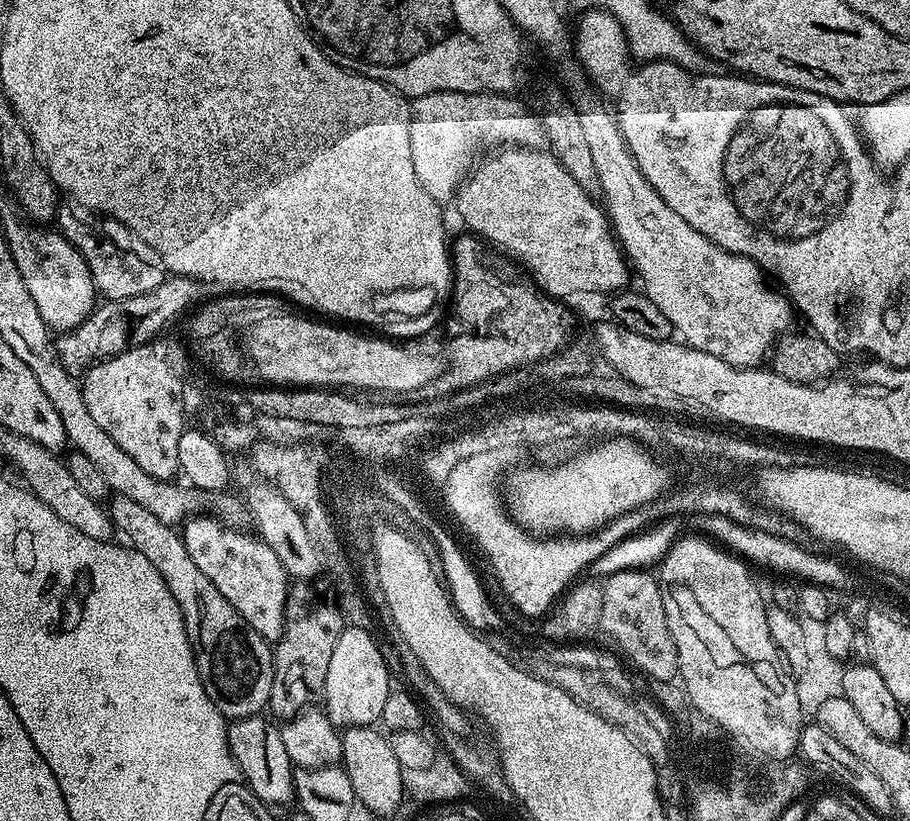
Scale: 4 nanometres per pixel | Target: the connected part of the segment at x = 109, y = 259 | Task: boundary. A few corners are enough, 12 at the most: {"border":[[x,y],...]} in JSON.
{"border":[[72,211],[57,227],[108,300],[154,291],[159,265],[99,238]]}

